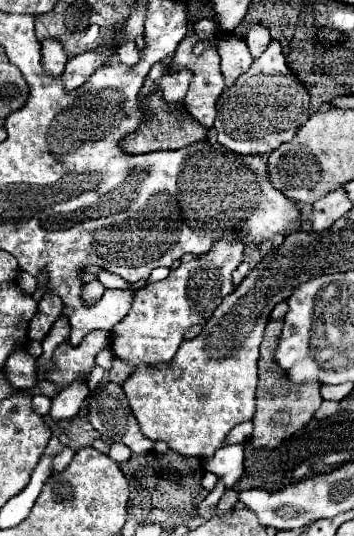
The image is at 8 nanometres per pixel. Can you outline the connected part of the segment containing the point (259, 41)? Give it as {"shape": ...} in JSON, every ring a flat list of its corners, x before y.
{"shape":[[253,25,253,27,249,29,245,41,247,41,247,47,249,47,253,59,257,59,257,57,261,57,261,53,263,53,263,51,267,49,267,45,271,43,271,35,269,35,269,31,267,31,263,25]]}

